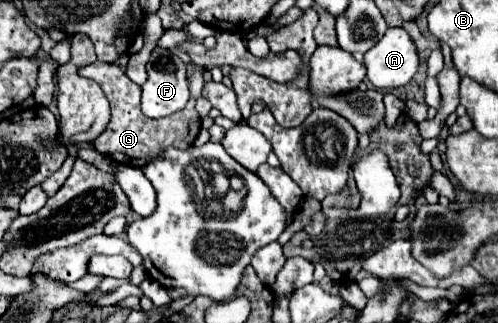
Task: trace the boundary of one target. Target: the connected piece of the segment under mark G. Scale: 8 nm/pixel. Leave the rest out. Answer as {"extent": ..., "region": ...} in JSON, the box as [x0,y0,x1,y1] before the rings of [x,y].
{"extent":[79,61,205,167],"region":[[[95,61],[87,67],[79,69],[81,77],[93,79],[101,85],[101,89],[107,93],[107,99],[111,103],[111,121],[109,127],[97,137],[95,141],[95,149],[101,155],[111,155],[113,161],[119,161],[123,165],[129,167],[143,167],[147,165],[147,161],[151,161],[151,157],[155,157],[155,153],[159,149],[165,149],[167,145],[173,145],[177,149],[189,149],[201,129],[201,117],[195,109],[195,101],[201,97],[205,81],[203,81],[203,71],[201,67],[195,67],[195,63],[191,63],[191,99],[187,103],[187,107],[171,117],[165,119],[149,119],[141,113],[141,87],[137,83],[133,83],[125,71],[121,71],[119,65],[115,63],[103,63],[103,61]]]}

